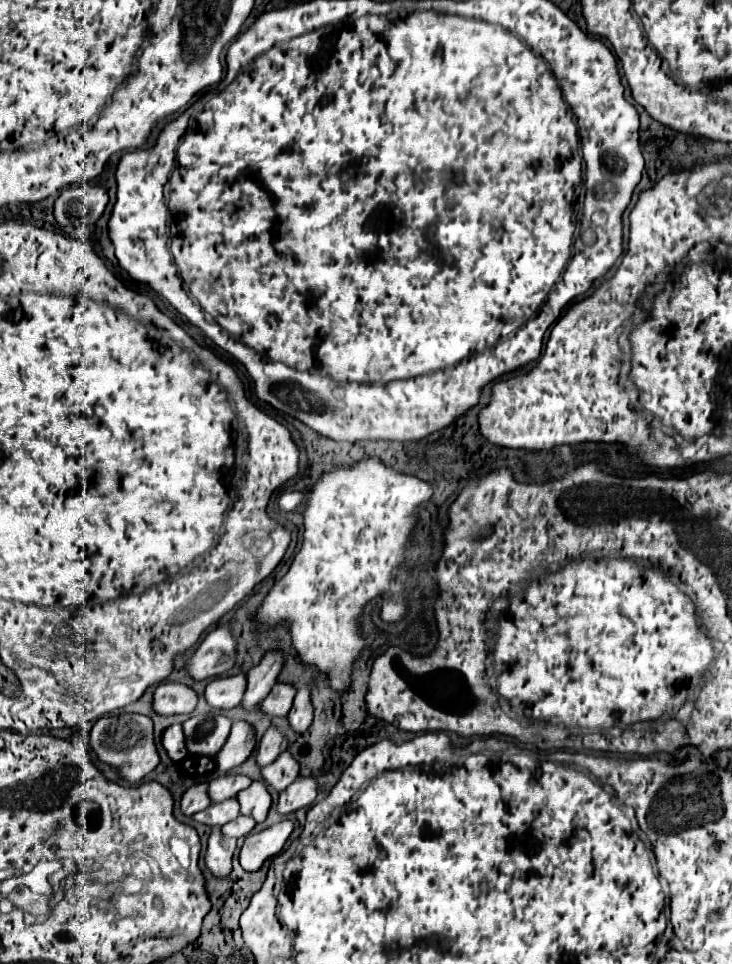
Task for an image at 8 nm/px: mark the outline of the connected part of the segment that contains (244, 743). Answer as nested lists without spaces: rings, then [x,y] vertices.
[[[235,722],[225,746],[219,750],[215,762],[217,772],[227,774],[229,770],[241,766],[255,748],[255,730],[247,722]]]

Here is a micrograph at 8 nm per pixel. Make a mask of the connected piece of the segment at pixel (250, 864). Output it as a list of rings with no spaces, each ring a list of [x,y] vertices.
[[[283,820],[283,822],[277,822],[259,834],[249,834],[245,838],[241,852],[239,852],[241,866],[247,872],[259,870],[267,858],[273,858],[283,850],[291,832],[293,832],[293,822]]]

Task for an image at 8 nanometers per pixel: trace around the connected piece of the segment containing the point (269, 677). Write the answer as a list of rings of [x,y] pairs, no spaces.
[[[269,652],[261,660],[259,666],[255,666],[247,672],[247,690],[241,700],[243,710],[251,712],[251,710],[259,708],[259,704],[265,700],[265,696],[275,686],[281,666],[283,666],[283,658],[277,652]]]

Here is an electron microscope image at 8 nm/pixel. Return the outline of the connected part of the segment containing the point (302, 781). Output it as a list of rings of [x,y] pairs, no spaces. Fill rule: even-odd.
[[[299,776],[289,788],[285,788],[279,794],[277,812],[279,812],[279,816],[287,818],[289,814],[297,812],[299,808],[311,806],[315,796],[317,796],[317,782],[315,782],[315,778],[301,778]]]

